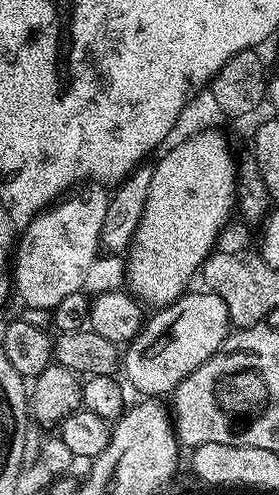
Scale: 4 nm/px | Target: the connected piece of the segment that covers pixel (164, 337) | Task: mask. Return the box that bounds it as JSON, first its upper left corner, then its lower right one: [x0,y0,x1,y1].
[123,289,231,396]

